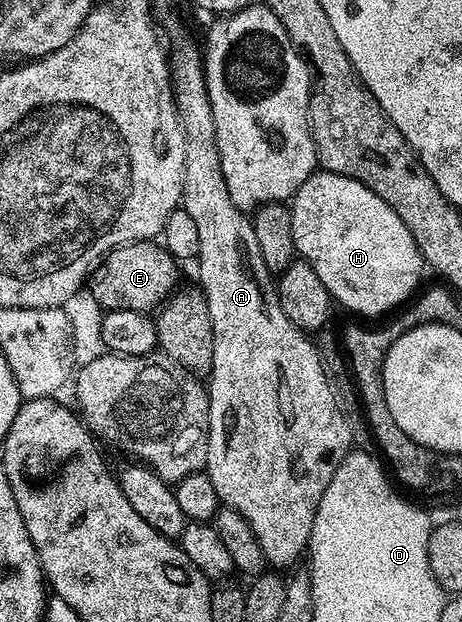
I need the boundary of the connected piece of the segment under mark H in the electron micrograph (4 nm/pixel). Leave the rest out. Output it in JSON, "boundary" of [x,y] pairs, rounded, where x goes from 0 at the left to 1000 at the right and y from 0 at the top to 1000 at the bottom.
{"boundary":[[[688,272],[634,314],[632,326],[636,402],[684,432],[684,445],[701,452],[701,465],[729,492],[734,487],[775,506],[833,508],[907,466],[905,447],[918,431],[909,400],[883,375],[883,362],[805,304],[768,288]]]}

